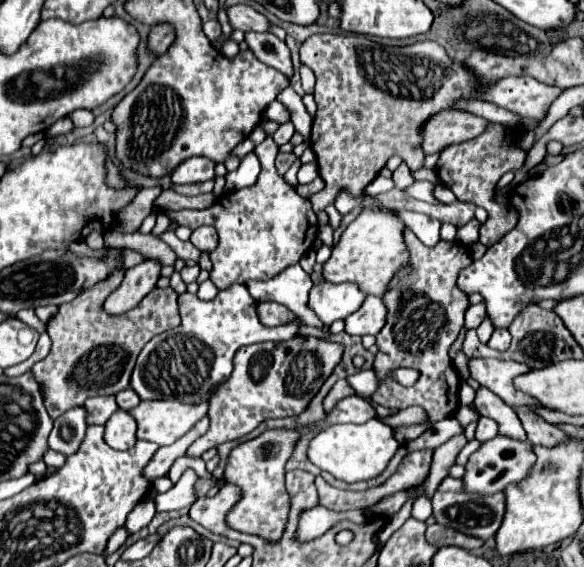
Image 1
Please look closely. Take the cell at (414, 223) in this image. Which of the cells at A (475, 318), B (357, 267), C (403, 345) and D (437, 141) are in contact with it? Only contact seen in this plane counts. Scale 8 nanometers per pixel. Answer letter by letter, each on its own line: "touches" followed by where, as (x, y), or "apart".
A: apart
B: touches (399, 218)
C: touches (420, 239)
D: apart

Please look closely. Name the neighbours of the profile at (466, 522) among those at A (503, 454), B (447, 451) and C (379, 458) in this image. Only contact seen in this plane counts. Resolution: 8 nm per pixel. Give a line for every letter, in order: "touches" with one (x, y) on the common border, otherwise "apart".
A: touches (476, 493)
B: touches (438, 485)
C: apart

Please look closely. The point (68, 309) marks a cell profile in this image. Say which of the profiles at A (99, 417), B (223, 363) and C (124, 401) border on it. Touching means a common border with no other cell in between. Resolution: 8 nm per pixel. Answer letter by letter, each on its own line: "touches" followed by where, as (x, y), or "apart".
A: touches (98, 395)
B: touches (155, 336)
C: touches (121, 390)

